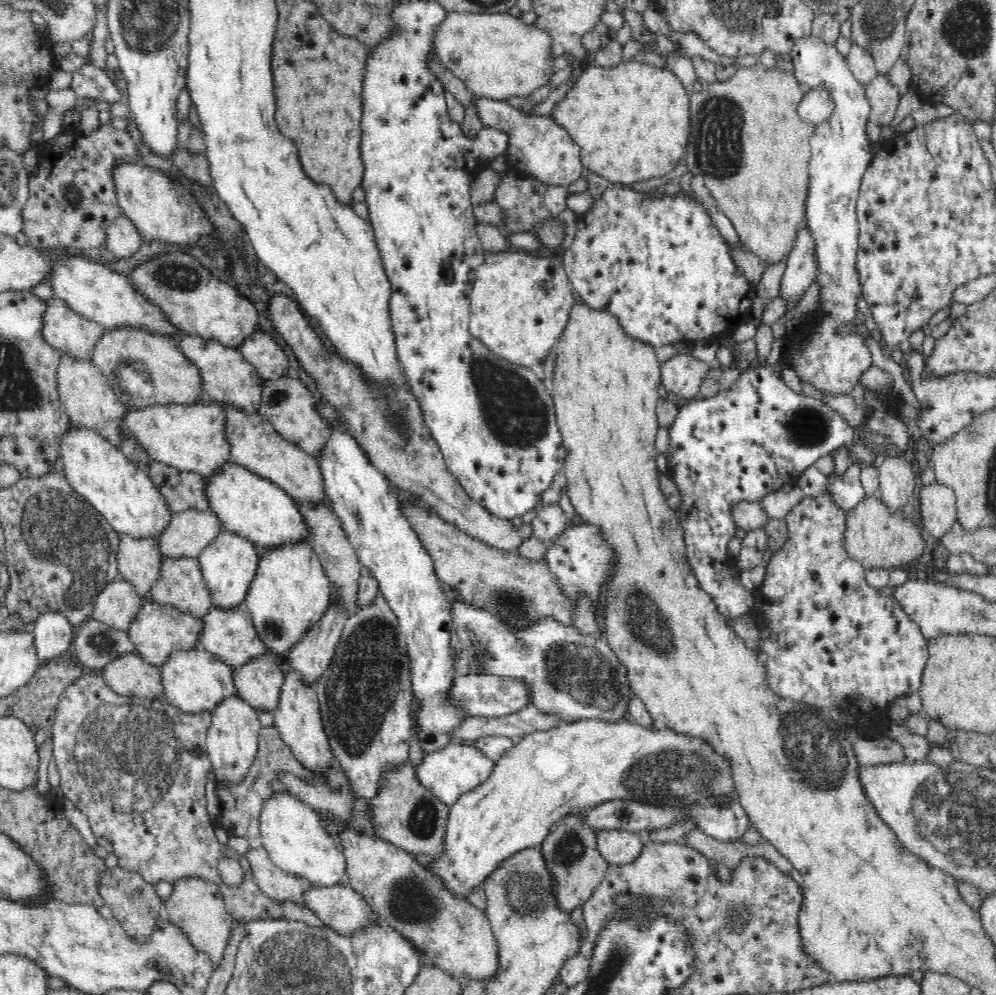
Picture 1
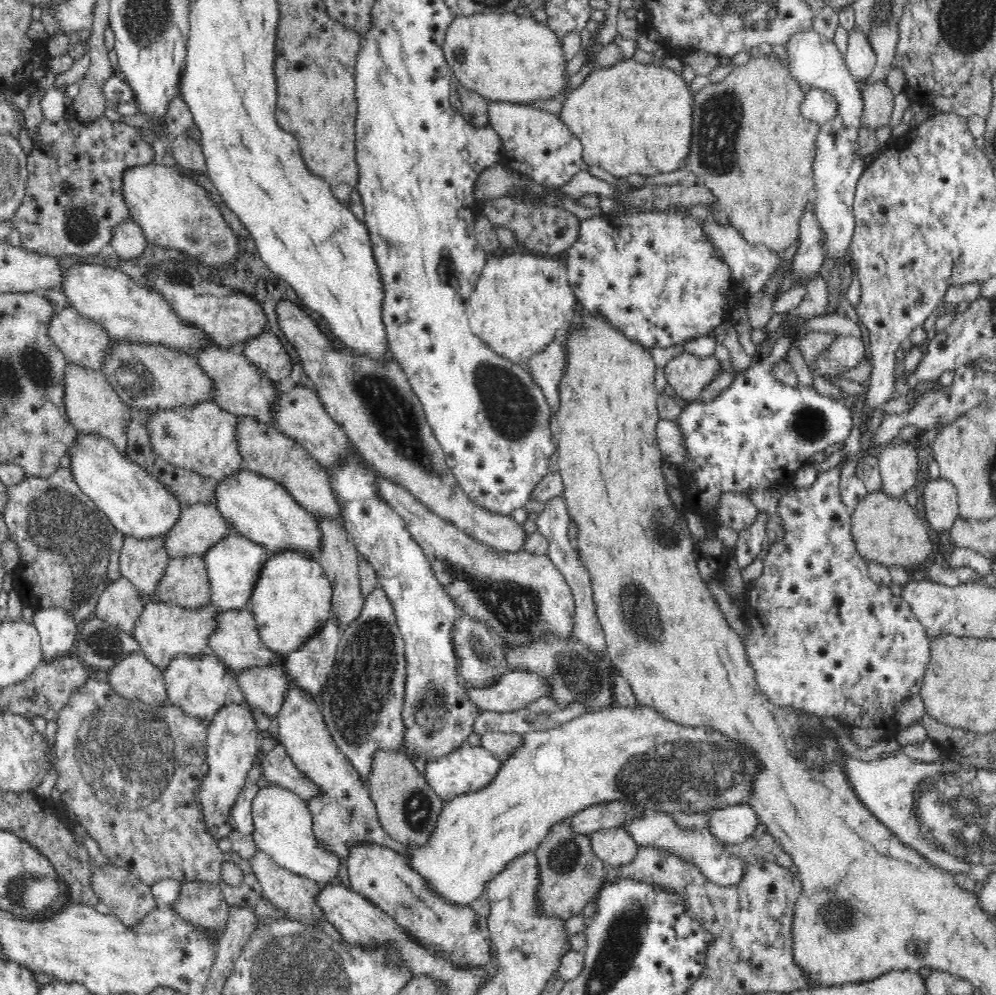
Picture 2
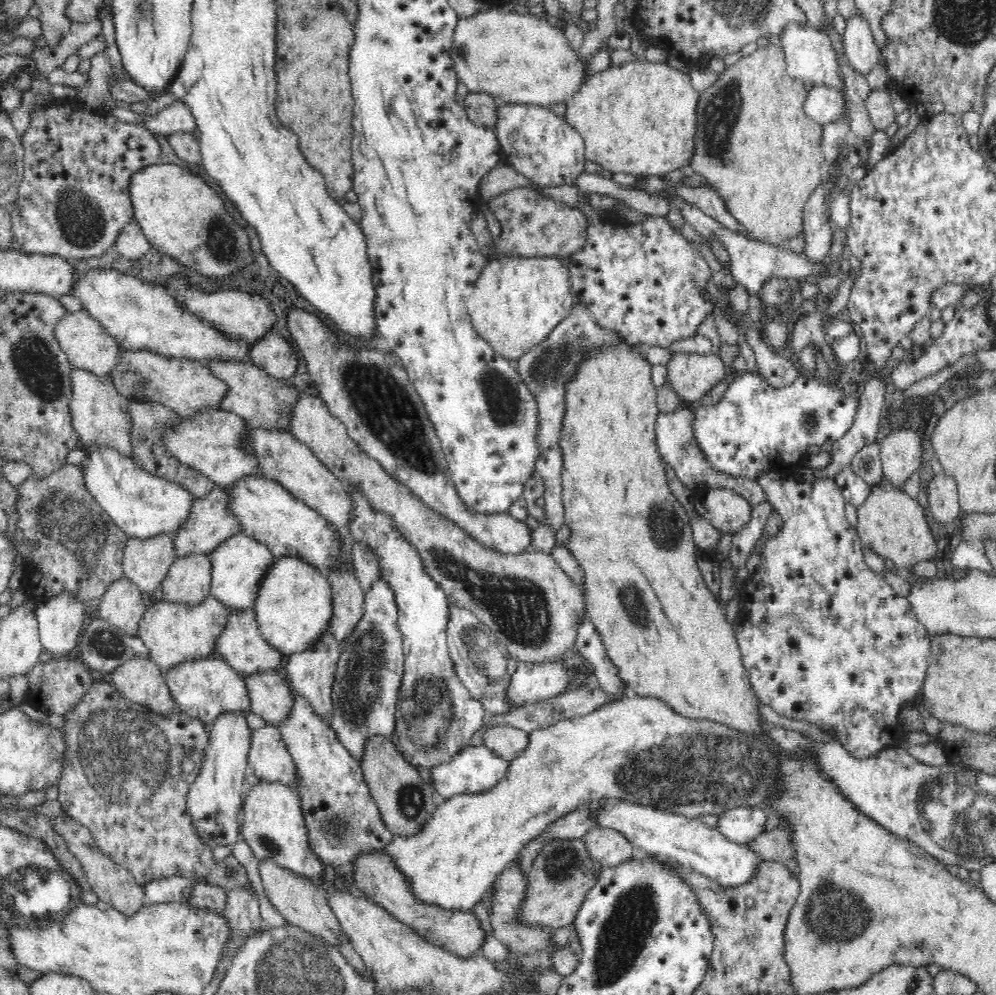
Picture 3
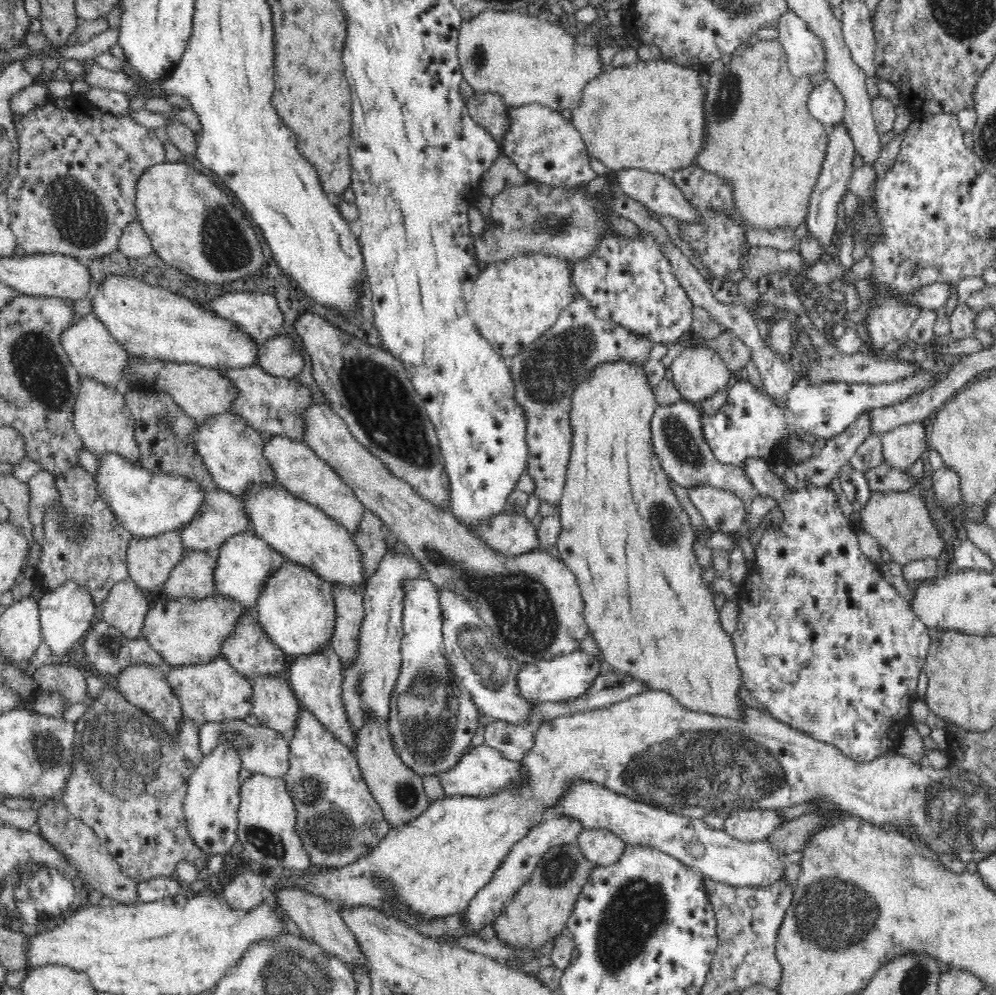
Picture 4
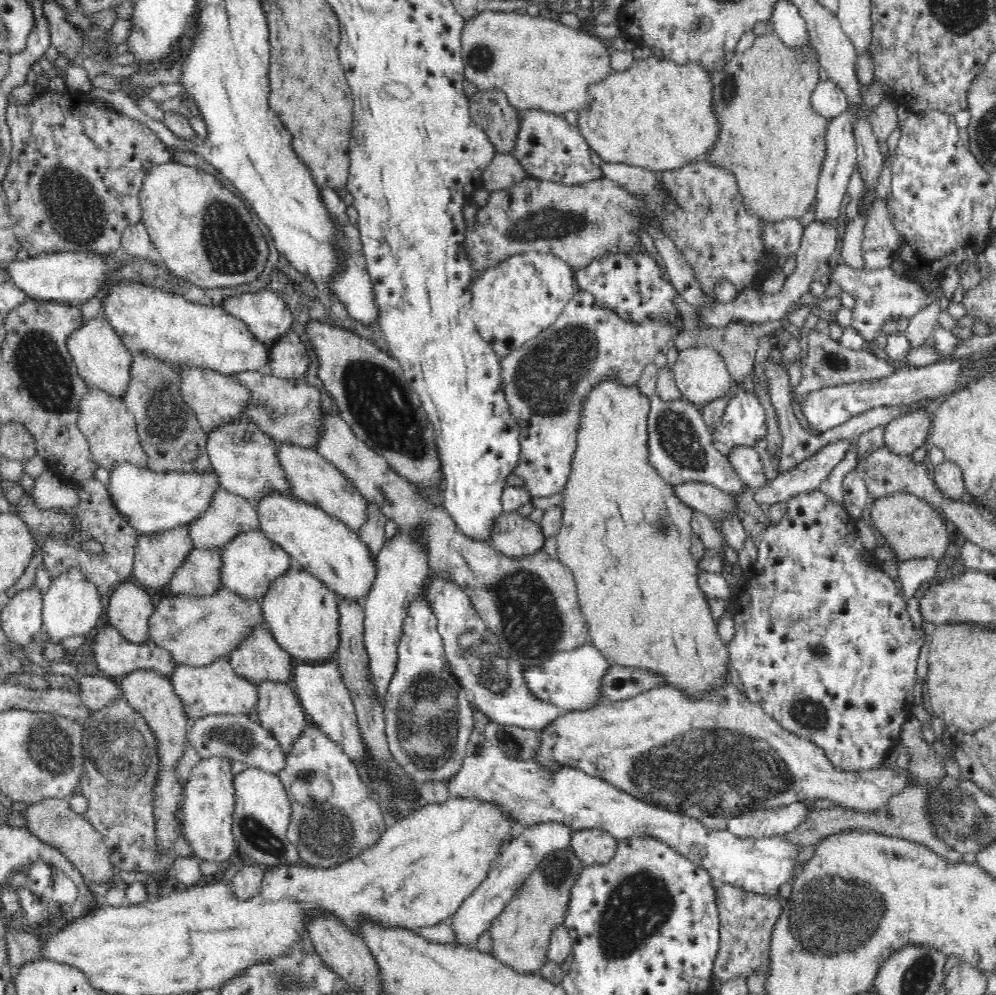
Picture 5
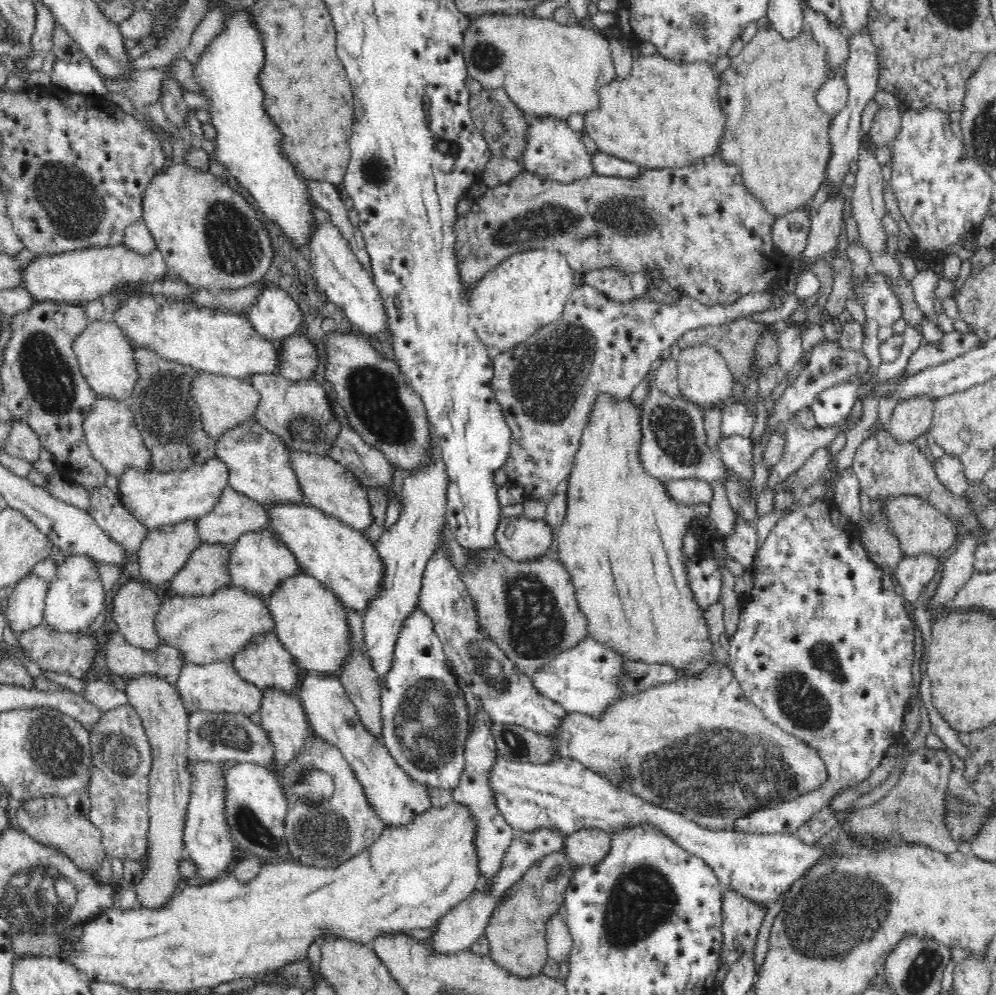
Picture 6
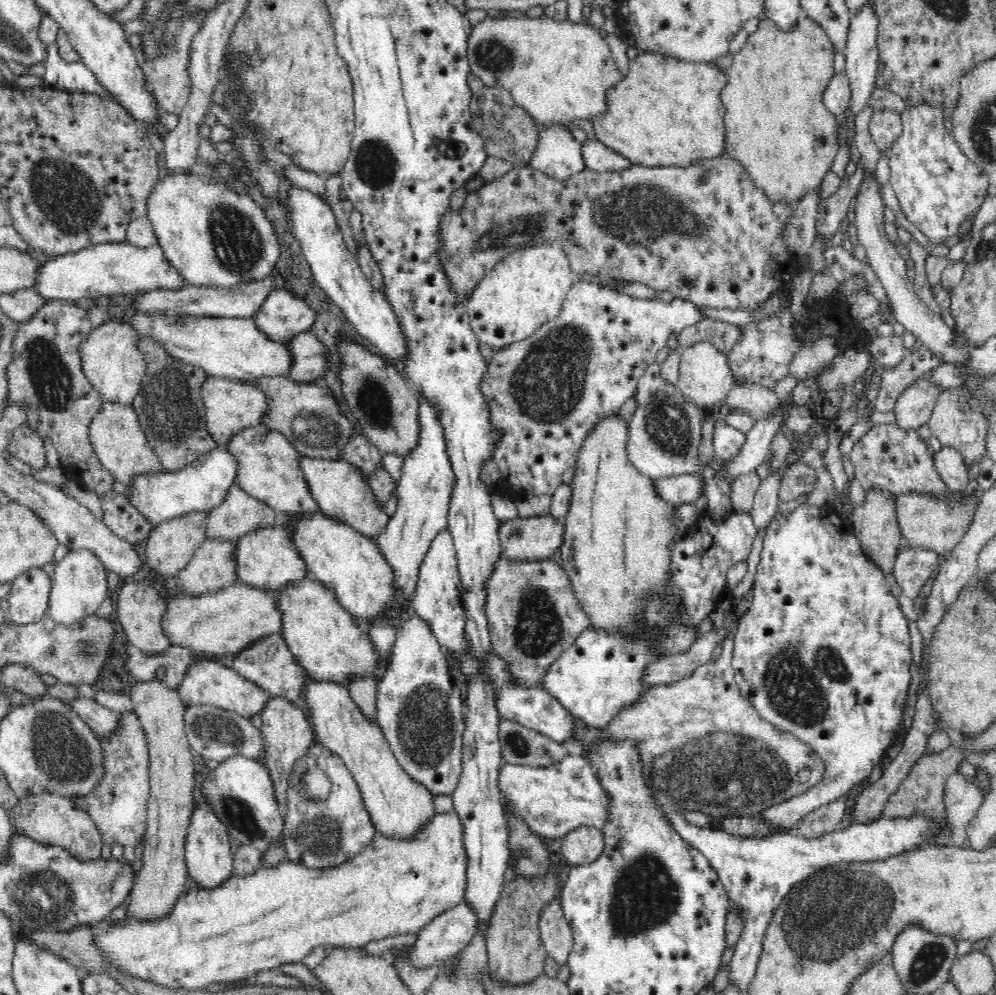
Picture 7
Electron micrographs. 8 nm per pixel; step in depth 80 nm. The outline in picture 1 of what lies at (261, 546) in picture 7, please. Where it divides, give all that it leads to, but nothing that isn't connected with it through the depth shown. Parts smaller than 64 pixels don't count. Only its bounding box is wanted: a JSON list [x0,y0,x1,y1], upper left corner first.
[198,531,260,609]

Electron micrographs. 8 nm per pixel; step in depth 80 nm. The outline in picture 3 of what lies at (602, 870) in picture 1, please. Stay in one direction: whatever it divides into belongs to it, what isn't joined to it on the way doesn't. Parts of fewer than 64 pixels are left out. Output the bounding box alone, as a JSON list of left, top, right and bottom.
[513,840,602,933]

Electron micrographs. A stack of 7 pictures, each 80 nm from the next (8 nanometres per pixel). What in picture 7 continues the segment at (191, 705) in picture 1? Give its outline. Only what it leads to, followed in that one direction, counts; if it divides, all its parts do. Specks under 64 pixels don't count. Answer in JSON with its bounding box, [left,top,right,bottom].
[177,661,271,719]

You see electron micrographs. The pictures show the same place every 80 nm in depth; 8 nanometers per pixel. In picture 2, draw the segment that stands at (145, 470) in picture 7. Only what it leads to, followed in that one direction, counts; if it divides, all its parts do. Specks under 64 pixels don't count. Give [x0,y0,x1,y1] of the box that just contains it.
[64,363,132,454]

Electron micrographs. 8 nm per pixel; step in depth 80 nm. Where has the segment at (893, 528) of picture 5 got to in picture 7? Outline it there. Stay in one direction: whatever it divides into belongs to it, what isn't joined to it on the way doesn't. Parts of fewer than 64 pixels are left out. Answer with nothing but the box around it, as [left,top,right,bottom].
[896,490,979,558]

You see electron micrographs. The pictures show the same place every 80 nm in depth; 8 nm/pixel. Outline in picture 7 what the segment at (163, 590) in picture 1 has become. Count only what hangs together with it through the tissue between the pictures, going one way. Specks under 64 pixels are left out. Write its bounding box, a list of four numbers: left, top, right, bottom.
[177,539,239,596]

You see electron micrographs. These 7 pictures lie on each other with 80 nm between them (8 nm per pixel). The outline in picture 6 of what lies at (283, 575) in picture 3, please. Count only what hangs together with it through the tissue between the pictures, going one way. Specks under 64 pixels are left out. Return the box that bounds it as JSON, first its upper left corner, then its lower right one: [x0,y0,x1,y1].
[268,573,352,677]

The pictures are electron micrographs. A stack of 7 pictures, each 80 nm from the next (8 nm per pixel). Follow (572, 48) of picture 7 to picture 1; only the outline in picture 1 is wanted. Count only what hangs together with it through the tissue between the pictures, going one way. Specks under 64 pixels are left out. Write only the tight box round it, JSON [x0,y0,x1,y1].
[434,13,554,101]

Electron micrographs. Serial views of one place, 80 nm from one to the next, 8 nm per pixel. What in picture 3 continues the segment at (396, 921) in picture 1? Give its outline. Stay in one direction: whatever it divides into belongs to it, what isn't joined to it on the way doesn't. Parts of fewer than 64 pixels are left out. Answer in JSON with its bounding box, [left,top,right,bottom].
[353,851,486,955]

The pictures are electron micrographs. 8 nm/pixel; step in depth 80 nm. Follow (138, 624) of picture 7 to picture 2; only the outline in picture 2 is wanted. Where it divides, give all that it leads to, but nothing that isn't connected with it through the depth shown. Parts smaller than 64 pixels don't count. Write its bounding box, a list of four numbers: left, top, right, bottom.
[95,578,144,634]

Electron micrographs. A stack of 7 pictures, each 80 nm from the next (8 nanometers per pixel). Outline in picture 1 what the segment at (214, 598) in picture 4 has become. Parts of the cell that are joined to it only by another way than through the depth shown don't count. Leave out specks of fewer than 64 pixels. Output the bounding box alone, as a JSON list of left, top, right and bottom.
[127,602,204,667]

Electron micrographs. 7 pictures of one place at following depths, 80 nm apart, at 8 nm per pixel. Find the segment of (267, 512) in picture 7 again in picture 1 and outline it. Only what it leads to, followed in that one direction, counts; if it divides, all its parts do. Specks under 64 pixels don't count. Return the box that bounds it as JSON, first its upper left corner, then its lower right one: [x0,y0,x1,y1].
[157,509,224,558]

